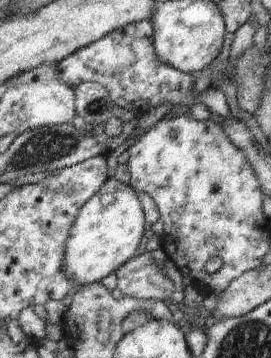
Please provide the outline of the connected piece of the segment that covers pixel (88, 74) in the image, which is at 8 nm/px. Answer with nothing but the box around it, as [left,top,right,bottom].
[57,20,231,118]

